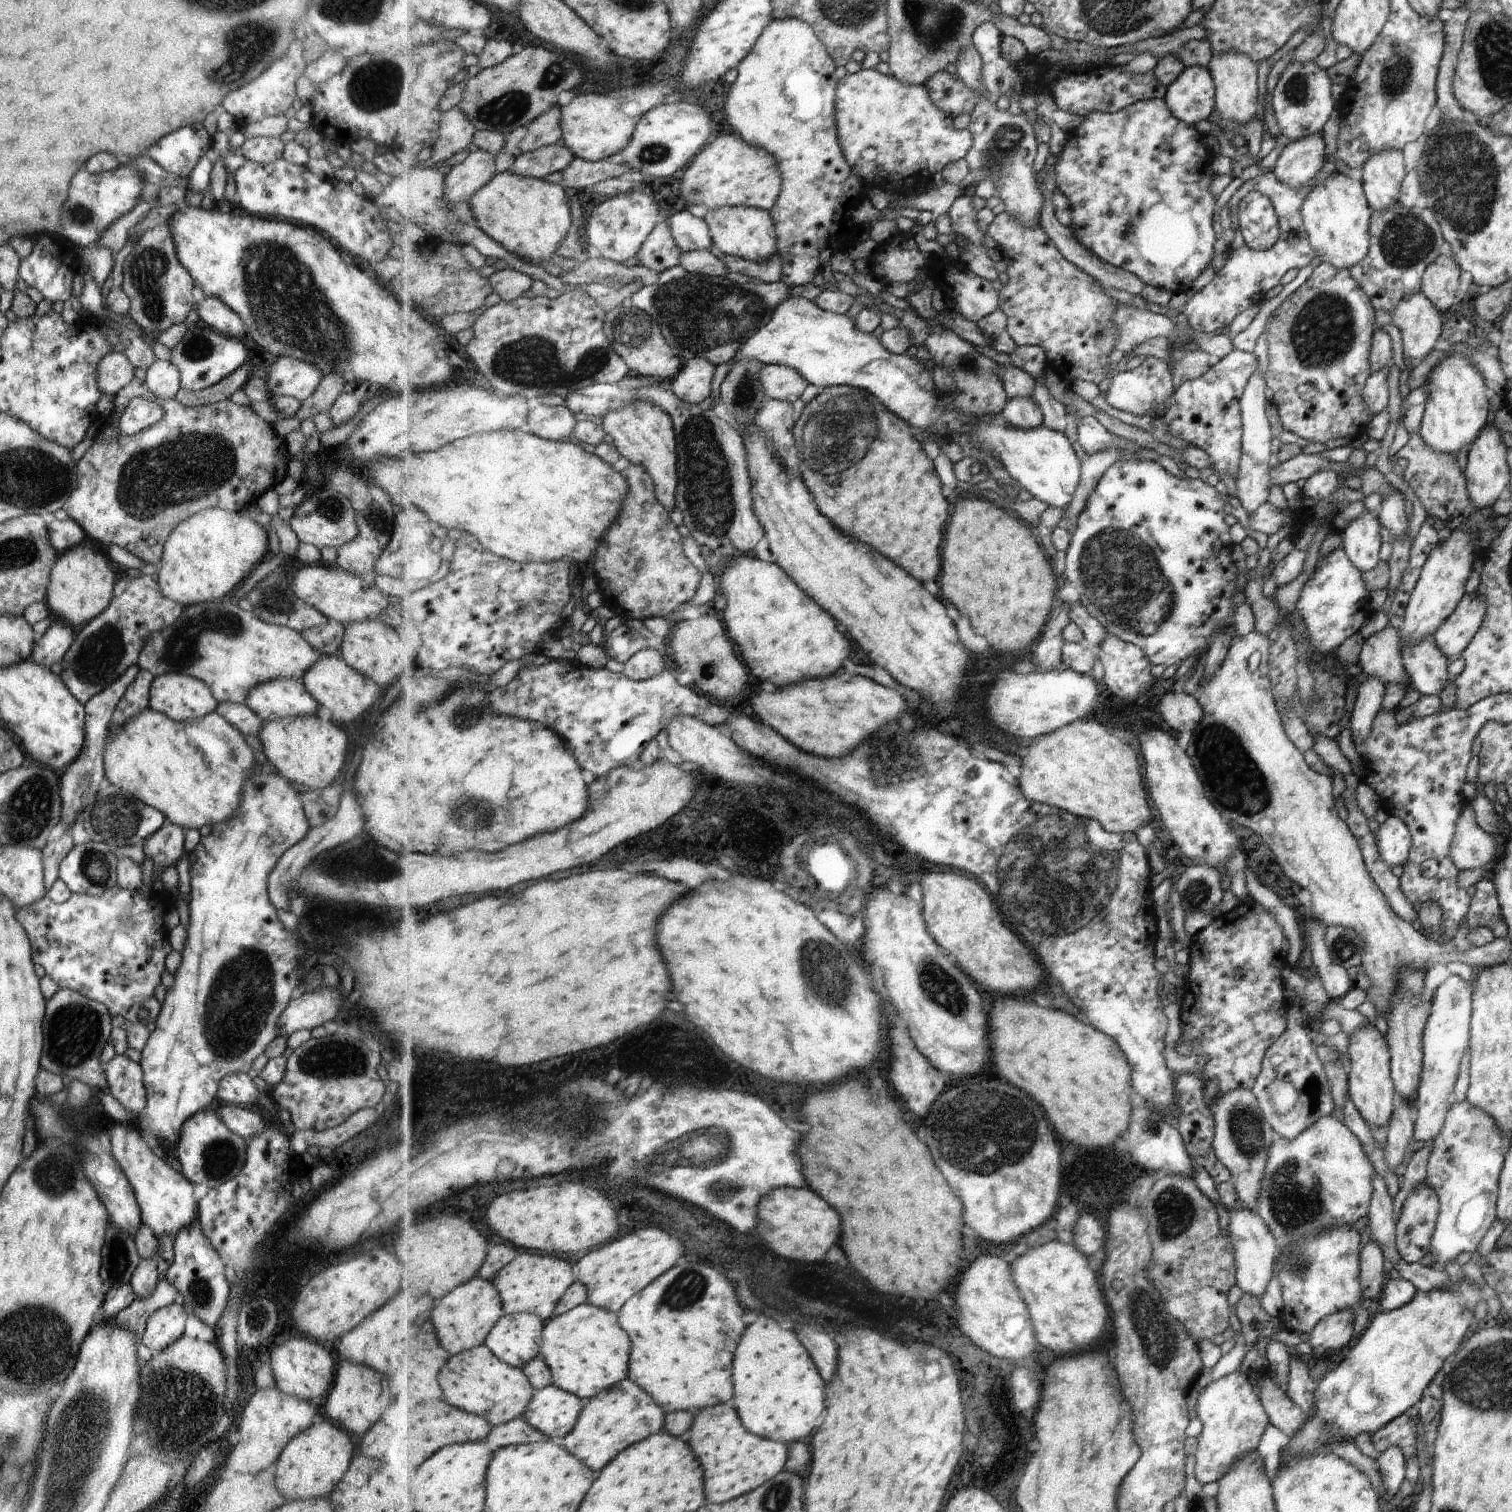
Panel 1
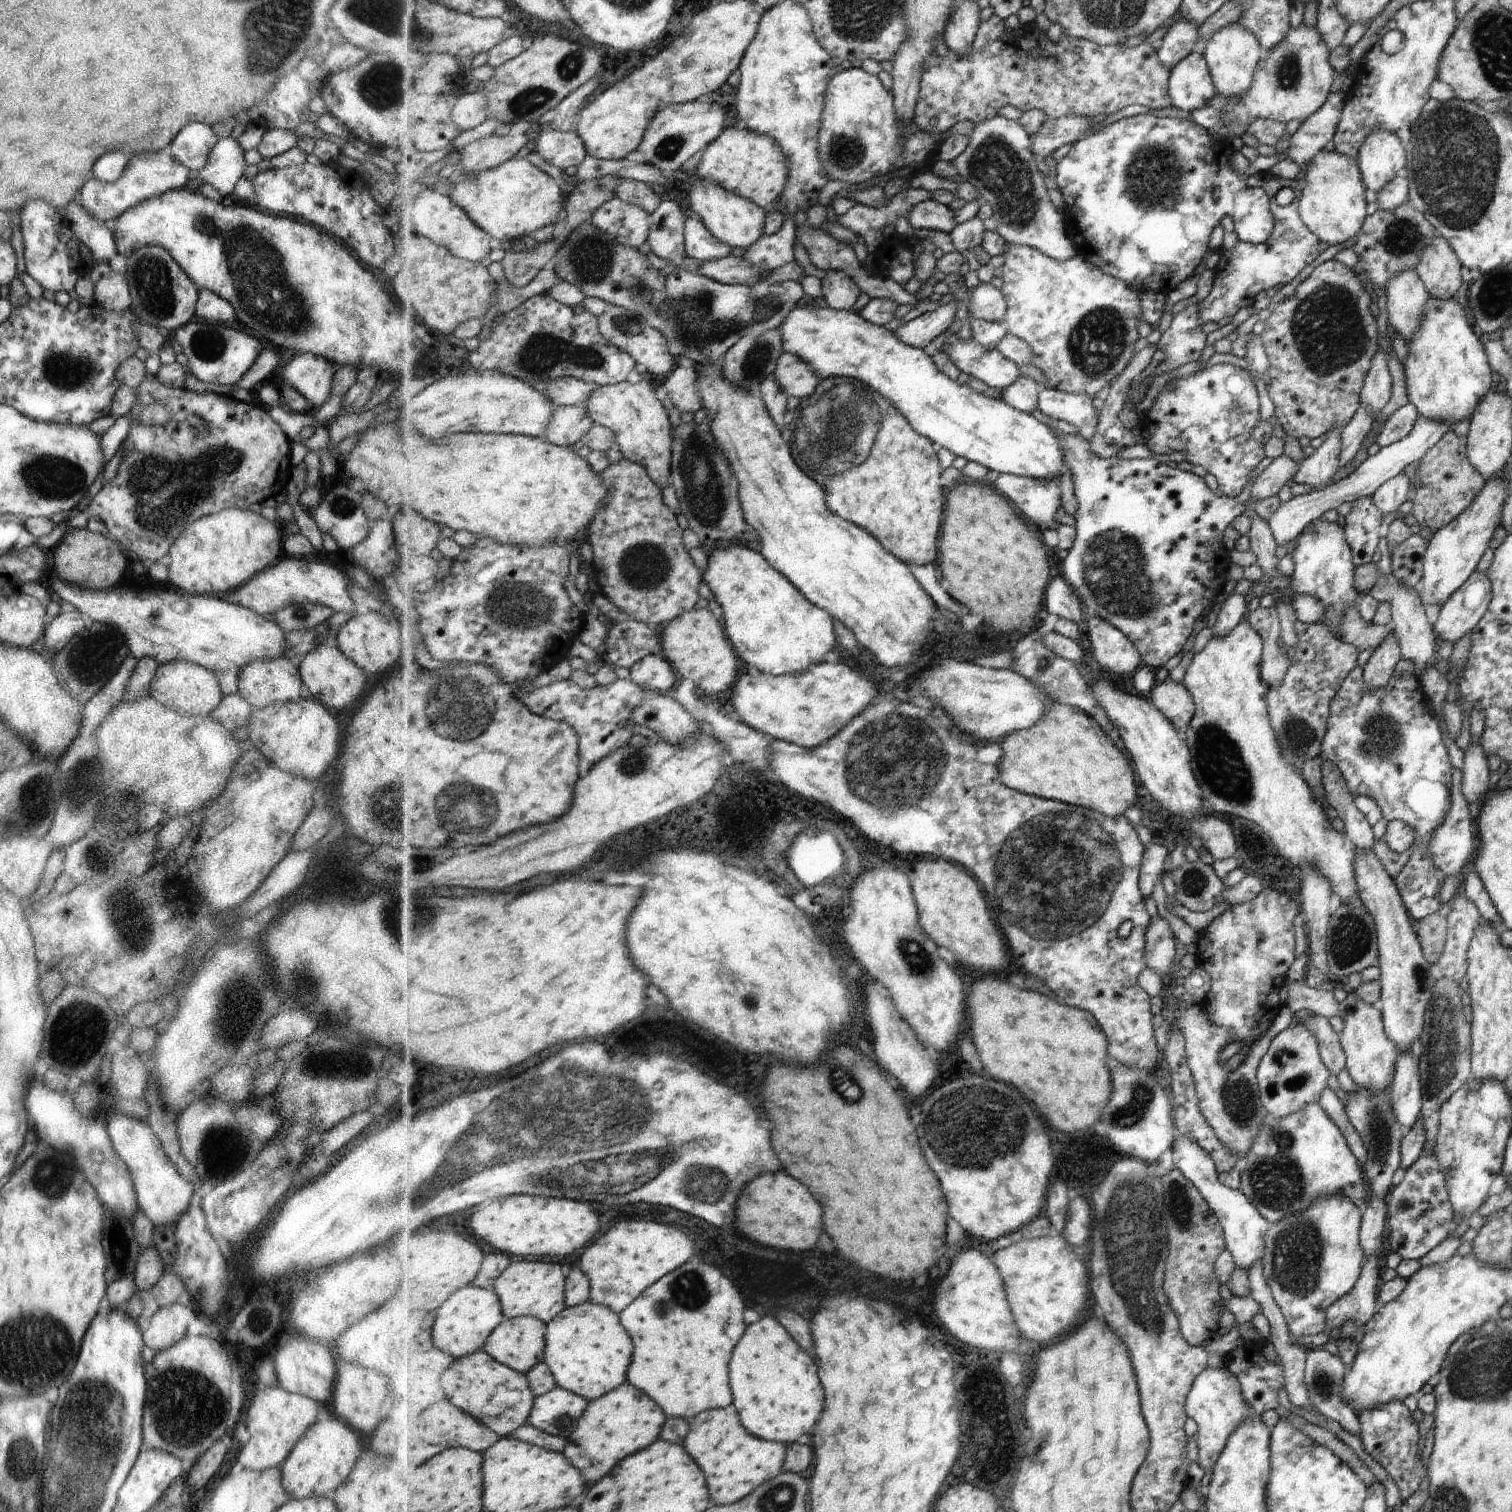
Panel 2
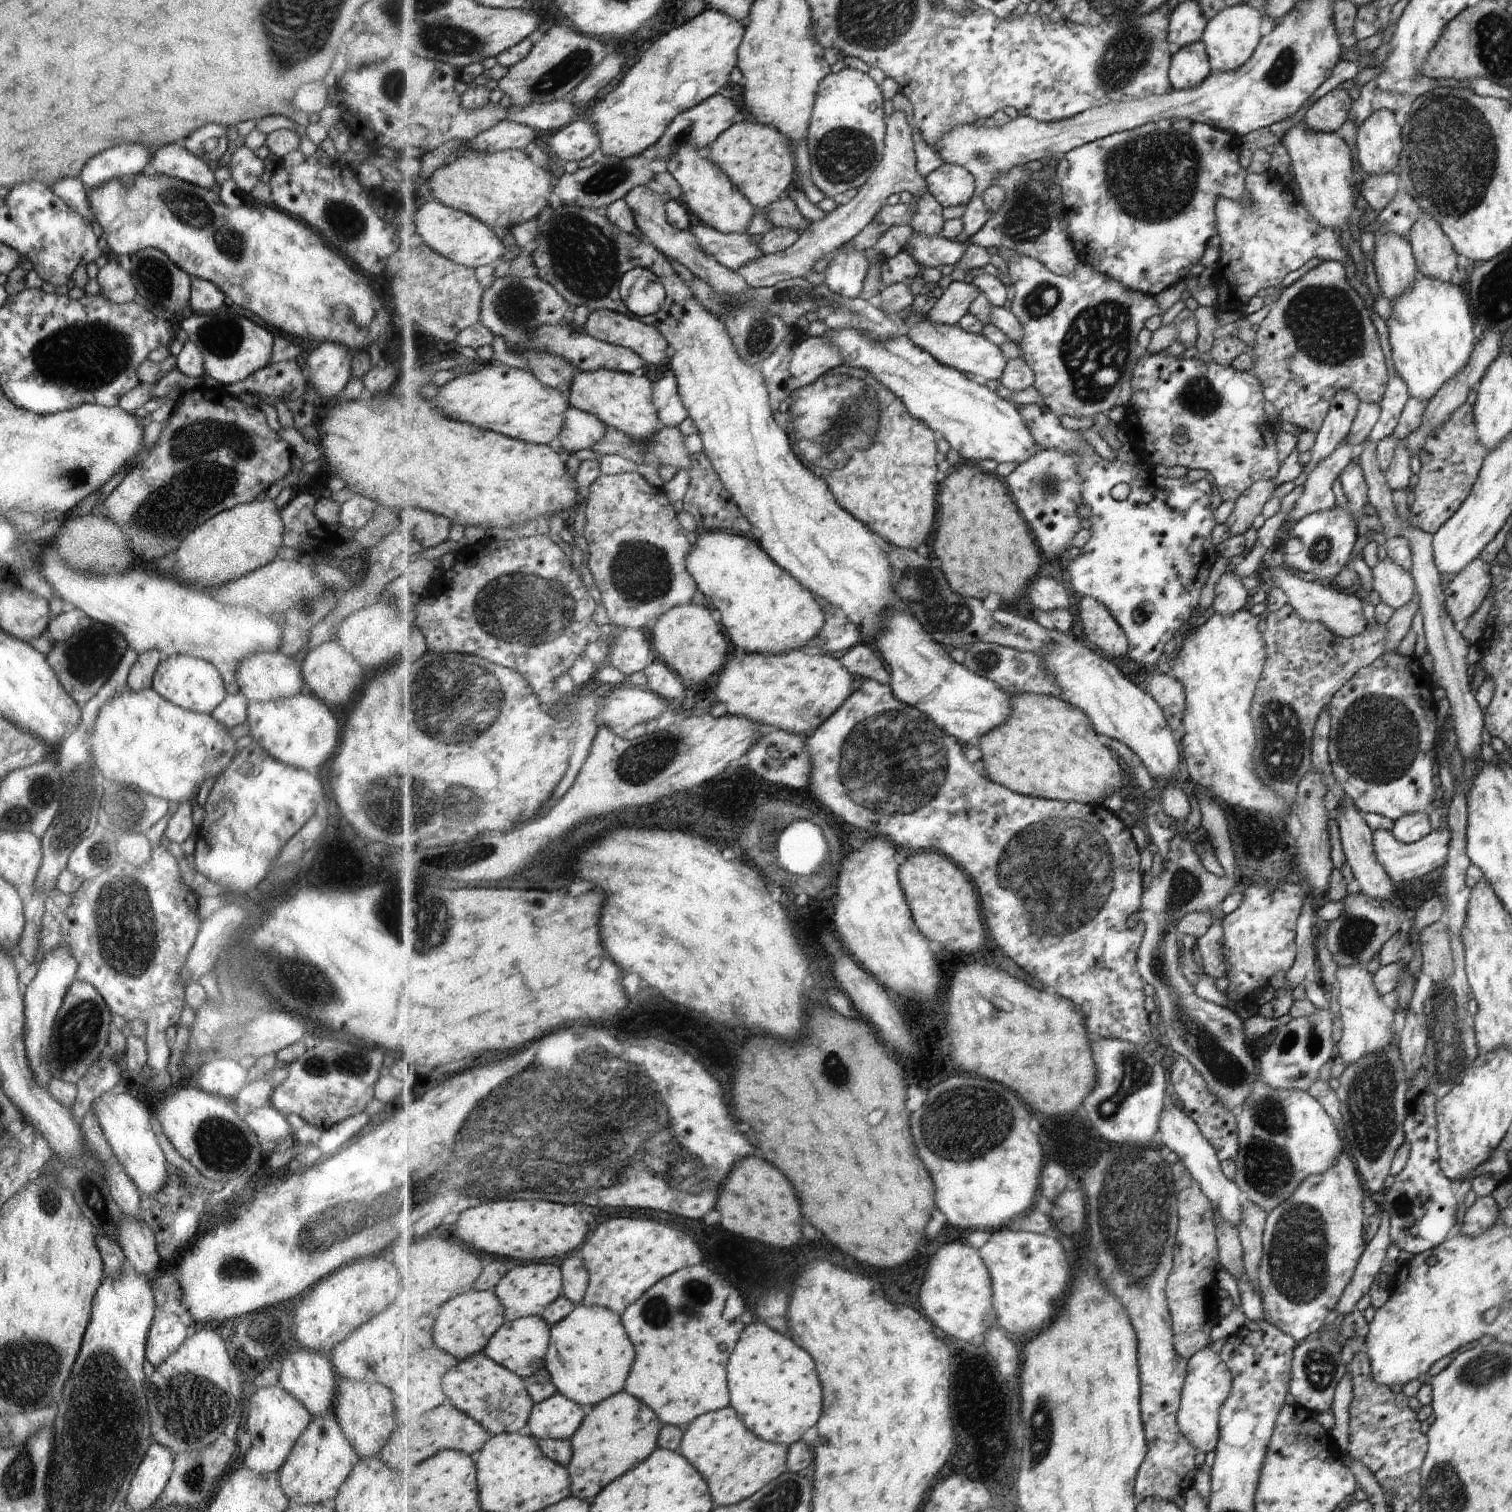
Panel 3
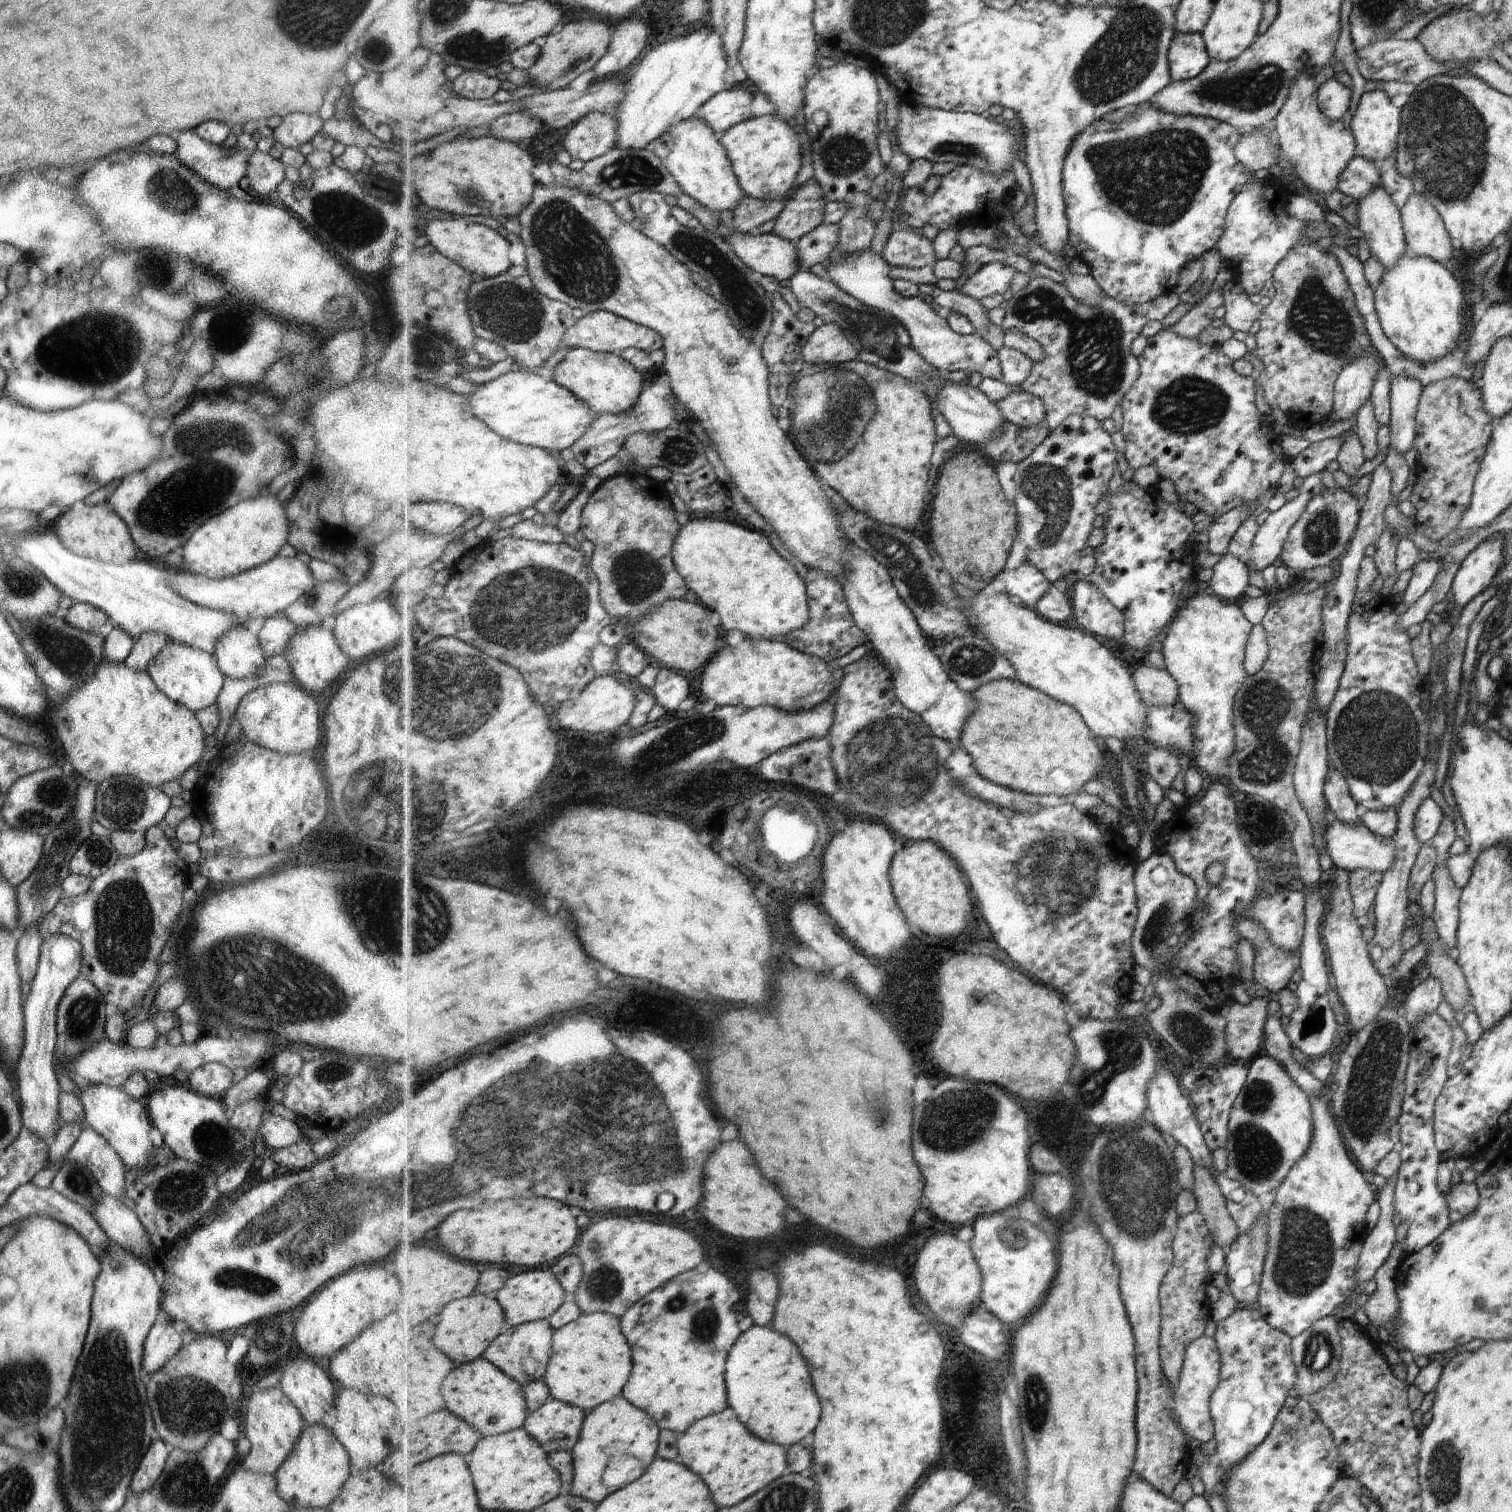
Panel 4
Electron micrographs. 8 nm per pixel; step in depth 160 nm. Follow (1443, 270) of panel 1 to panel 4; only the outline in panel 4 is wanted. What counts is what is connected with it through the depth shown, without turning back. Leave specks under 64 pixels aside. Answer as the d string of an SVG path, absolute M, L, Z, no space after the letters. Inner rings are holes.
M1413 193L1400 210L1407 251L1414 256L1428 256L1438 264L1452 260L1451 238L1436 208L1422 194Z

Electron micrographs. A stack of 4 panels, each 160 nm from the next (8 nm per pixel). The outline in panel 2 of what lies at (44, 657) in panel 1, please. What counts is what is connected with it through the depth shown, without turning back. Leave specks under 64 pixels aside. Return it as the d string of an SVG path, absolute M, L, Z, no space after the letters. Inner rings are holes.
M78 610L59 614L48 626L45 626L44 640L46 646L48 649L55 648L60 651L88 625L89 621Z

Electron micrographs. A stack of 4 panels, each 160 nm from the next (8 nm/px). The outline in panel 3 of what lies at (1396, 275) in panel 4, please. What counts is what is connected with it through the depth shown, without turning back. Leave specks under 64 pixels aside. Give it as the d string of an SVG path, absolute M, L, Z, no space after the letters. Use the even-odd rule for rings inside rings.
M1421 276L1410 290L1391 304L1392 314L1387 326L1392 347L1392 361L1409 396L1430 402L1438 390L1466 370L1473 359L1478 337L1469 314L1468 297L1456 285Z

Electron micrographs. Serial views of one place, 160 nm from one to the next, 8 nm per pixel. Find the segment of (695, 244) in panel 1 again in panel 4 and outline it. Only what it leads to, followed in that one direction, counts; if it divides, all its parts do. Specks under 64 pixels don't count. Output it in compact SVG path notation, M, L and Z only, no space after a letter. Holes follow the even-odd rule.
M735 232L726 242L752 270L773 276L782 284L802 271L798 243L772 232L767 235Z

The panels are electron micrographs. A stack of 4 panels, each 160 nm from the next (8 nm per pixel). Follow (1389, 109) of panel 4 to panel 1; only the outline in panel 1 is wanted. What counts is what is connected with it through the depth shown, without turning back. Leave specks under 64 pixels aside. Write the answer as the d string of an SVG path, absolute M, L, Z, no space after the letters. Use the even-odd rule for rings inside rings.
M1398 149L1373 154L1362 169L1363 191L1373 211L1381 211L1397 202L1402 179L1408 170Z

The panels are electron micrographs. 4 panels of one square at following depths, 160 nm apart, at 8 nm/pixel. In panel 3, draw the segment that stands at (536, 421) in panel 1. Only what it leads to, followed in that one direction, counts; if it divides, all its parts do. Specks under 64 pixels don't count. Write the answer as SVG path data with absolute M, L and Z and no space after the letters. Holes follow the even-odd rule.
M571 405L559 445L571 454L591 450L606 438L610 429L598 416Z

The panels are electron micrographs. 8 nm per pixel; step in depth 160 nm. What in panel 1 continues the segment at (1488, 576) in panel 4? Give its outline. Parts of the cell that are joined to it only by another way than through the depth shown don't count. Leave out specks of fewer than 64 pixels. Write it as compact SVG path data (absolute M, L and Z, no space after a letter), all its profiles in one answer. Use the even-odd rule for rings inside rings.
M1466 593L1454 612L1433 634L1436 646L1448 661L1460 657L1460 653L1470 644L1484 620L1486 607L1487 602L1478 593Z

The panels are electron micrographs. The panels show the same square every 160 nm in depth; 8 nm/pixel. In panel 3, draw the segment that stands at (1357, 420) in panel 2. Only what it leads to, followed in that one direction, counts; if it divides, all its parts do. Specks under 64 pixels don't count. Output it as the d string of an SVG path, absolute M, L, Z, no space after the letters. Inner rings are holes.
M1340 444L1328 458L1324 458L1312 472L1308 472L1308 479L1304 482L1302 492L1294 508L1290 510L1288 518L1293 526L1309 513L1322 512L1334 508L1336 498L1332 491L1333 483L1344 472L1348 464L1356 456L1358 448L1350 444Z

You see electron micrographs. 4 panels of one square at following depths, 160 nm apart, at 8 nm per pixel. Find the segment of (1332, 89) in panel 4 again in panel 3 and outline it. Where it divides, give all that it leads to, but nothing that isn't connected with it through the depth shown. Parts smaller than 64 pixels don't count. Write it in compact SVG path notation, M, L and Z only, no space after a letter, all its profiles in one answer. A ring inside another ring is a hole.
M1334 88L1308 108L1302 122L1306 124L1306 128L1310 128L1310 132L1336 134L1347 121L1351 105L1352 99L1348 91Z

